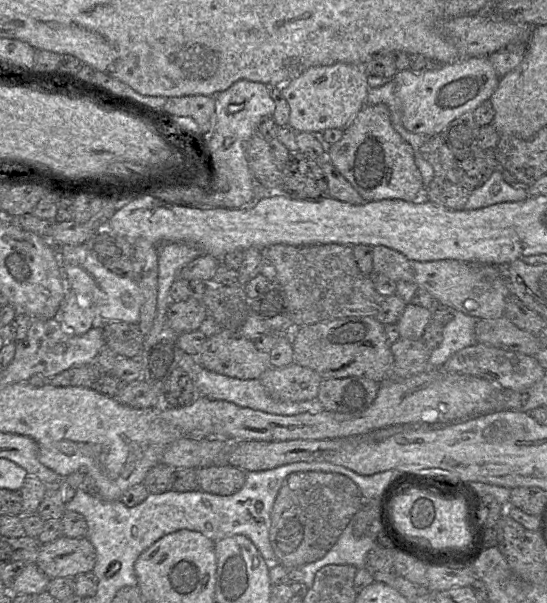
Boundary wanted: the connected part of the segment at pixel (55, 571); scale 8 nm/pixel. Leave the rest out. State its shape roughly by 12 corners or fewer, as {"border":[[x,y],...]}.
{"border":[[61,535],[41,545],[35,564],[50,579],[93,572],[87,537]]}

